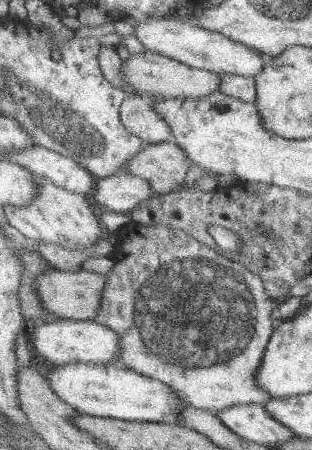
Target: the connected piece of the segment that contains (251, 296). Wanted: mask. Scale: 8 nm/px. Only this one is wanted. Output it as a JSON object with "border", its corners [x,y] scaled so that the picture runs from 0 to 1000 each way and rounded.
{"border":[[[423,498],[401,504],[426,516],[426,542],[388,538],[365,560],[369,584],[353,609],[340,609],[349,616],[324,682],[298,709],[388,742],[381,804],[516,844],[599,900],[635,909],[702,916],[760,898],[856,898],[875,880],[824,849],[824,820],[897,718],[875,711],[897,664],[849,649],[849,622],[837,622],[792,578],[734,576],[679,538],[641,538],[529,498]]]}

